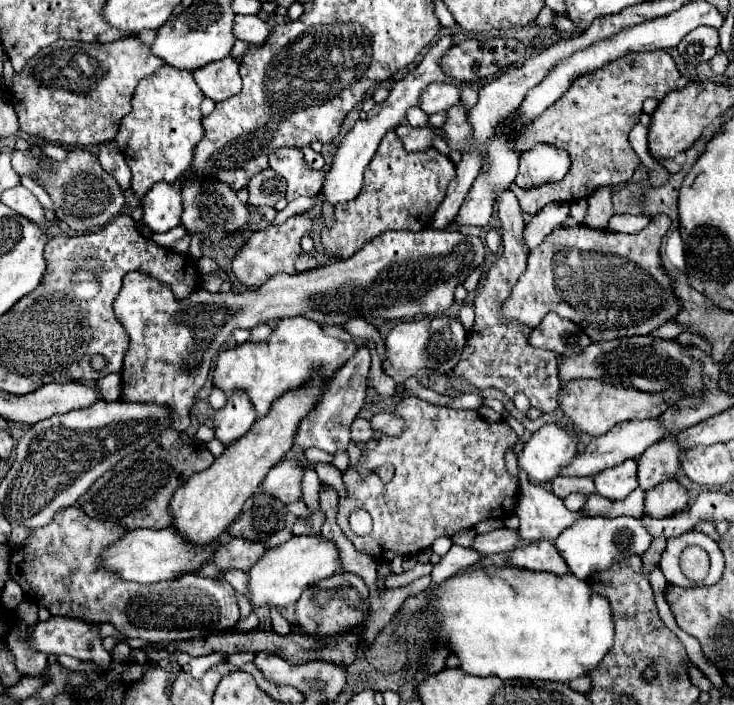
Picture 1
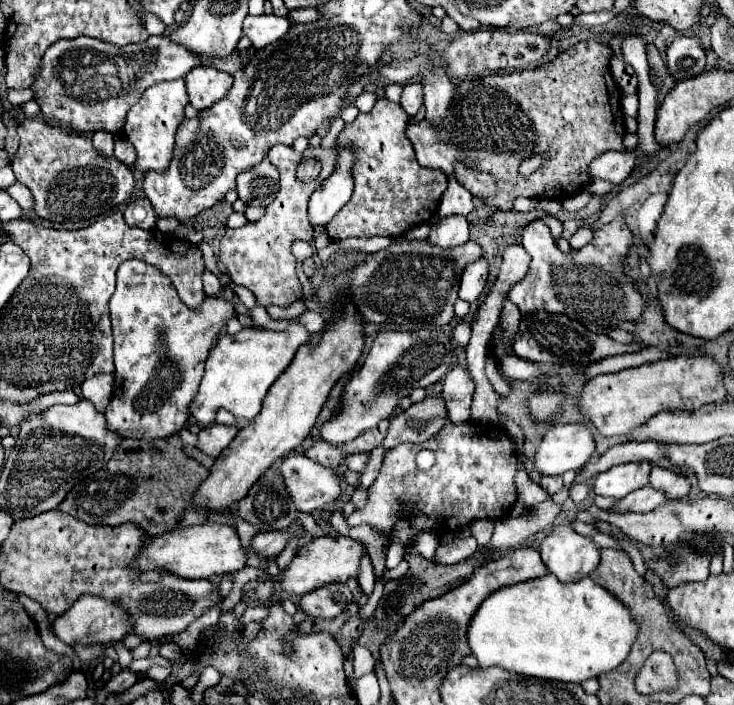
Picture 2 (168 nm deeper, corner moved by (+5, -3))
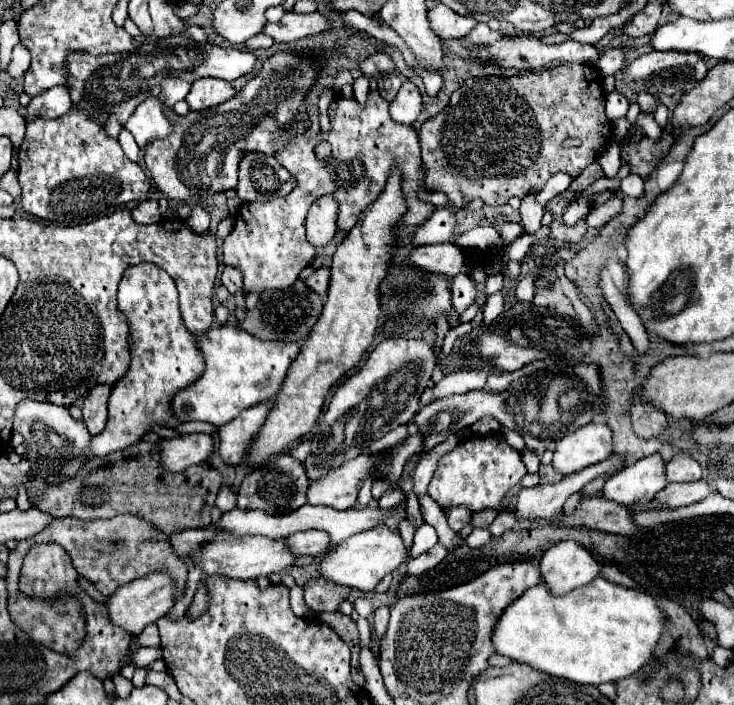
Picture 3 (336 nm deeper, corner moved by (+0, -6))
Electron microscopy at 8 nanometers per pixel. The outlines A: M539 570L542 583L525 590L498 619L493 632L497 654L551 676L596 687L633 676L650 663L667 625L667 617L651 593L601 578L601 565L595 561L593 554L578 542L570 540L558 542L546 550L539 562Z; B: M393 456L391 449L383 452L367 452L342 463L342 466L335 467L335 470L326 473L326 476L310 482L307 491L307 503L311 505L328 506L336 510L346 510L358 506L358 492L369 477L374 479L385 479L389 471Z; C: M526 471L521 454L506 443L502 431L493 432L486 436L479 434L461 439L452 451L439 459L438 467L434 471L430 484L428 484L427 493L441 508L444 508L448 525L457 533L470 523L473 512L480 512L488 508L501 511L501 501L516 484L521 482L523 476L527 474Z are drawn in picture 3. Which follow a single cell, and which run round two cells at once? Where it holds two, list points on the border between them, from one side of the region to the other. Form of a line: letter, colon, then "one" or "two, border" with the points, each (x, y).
A: two, border (600, 575), (560, 595), (554, 595), (542, 583)
B: one
C: two, border (444, 508), (460, 504), (473, 511)

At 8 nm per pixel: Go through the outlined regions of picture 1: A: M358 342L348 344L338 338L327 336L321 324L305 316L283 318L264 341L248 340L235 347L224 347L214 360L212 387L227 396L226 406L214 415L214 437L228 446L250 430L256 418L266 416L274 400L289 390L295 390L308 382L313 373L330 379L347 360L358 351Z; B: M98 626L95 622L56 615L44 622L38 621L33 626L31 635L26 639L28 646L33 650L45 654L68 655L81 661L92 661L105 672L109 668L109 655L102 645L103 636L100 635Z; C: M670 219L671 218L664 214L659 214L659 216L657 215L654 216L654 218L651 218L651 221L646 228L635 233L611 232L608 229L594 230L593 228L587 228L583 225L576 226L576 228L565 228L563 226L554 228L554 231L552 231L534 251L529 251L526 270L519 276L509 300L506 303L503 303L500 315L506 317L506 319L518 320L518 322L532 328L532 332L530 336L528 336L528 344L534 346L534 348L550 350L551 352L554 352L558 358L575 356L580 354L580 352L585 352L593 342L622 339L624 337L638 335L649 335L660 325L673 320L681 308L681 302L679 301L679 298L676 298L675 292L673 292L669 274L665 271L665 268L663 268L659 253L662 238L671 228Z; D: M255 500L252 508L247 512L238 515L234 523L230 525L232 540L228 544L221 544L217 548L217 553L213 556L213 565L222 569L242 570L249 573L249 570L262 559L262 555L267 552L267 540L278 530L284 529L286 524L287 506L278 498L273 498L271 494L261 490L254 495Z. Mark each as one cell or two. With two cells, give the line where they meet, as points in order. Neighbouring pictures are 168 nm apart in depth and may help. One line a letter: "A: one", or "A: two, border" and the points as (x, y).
A: two, border (227, 397), (236, 391), (241, 391), (249, 400), (257, 416)
B: one
C: two, border (532, 329), (549, 311), (554, 311), (561, 317), (574, 321), (593, 341)
D: two, border (232, 537), (262, 540), (265, 543)

